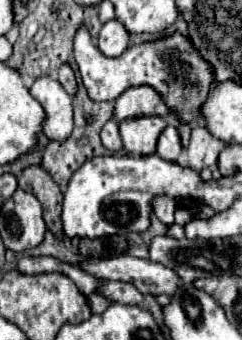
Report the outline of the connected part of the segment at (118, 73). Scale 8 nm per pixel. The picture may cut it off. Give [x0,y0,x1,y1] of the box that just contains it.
[75,28,215,124]

